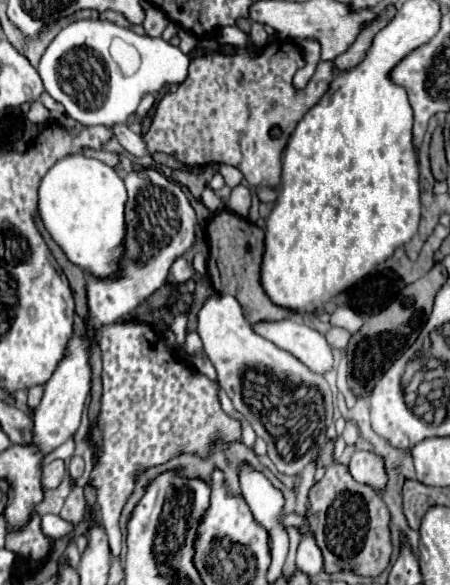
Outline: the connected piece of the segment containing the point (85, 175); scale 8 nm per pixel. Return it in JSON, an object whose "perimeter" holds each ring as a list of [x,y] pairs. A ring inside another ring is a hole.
{"perimeter":[[[66,155],[64,159],[56,161],[56,165],[44,175],[40,183],[40,219],[50,231],[52,239],[60,245],[60,249],[66,253],[66,257],[90,273],[96,279],[108,279],[120,271],[122,257],[126,255],[126,219],[124,219],[124,207],[126,207],[126,185],[122,177],[114,171],[114,167],[108,167],[106,163],[98,159],[90,159],[84,155]]]}

